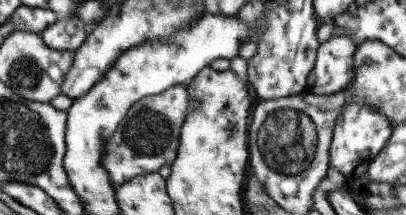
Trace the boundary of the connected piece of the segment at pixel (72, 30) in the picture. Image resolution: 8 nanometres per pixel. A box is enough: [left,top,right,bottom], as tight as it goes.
[41,17,85,51]

